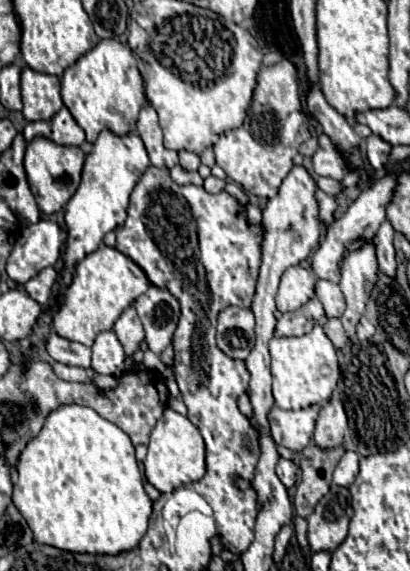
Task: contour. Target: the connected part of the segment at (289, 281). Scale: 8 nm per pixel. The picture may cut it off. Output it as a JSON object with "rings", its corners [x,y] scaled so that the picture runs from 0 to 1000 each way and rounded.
{"rings":[[[717,464],[702,468],[683,489],[683,506],[673,513],[673,538],[683,548],[732,541],[766,520],[771,485],[761,475]]]}

